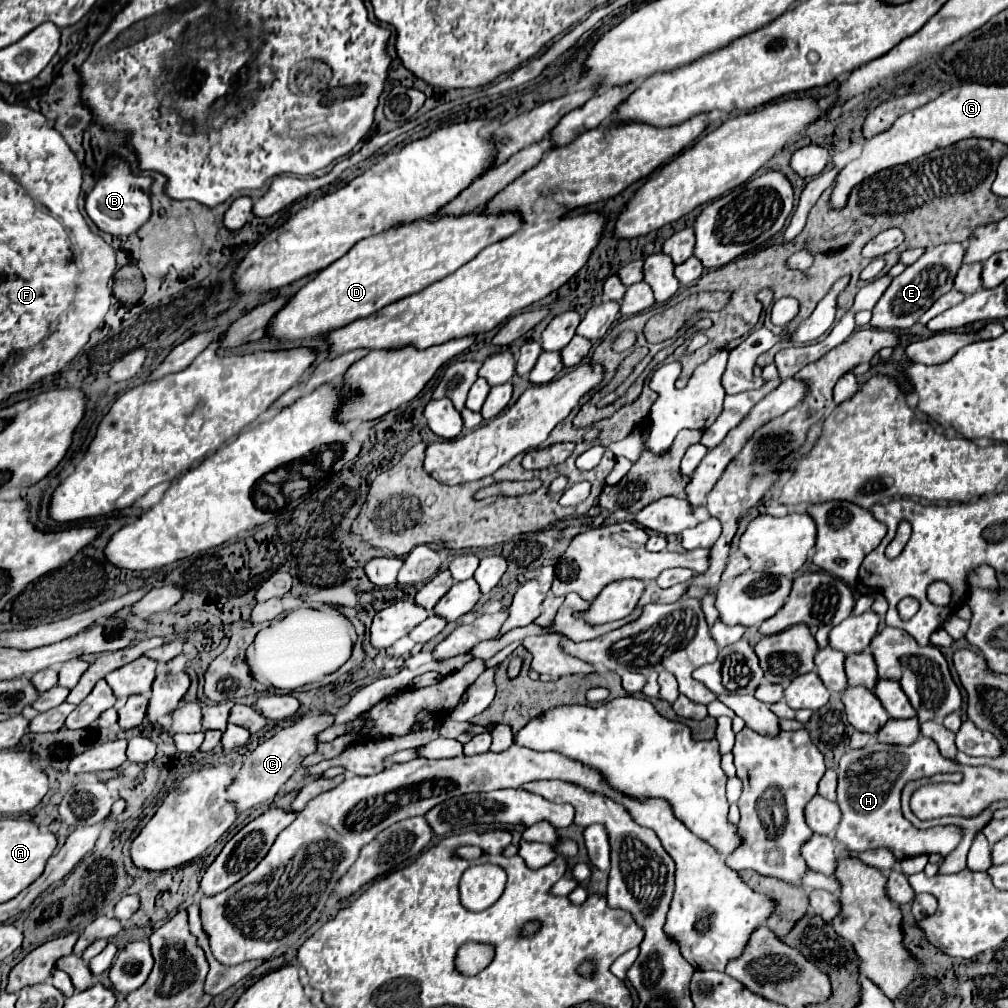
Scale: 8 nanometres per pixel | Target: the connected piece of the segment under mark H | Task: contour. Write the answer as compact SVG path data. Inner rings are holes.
M918 737L912 745L882 745L882 743L868 743L864 749L856 749L856 751L848 751L844 753L844 757L840 759L840 767L838 767L838 807L842 811L842 821L836 829L836 841L840 841L848 851L868 851L872 847L888 847L888 851L892 851L896 855L898 861L906 859L906 857L914 857L914 855L932 855L938 853L942 857L950 855L962 839L962 831L956 825L938 825L938 827L930 827L930 829L916 829L908 819L904 819L902 811L900 811L900 791L902 787L912 781L912 779L920 779L920 777L930 777L934 773L956 773L960 771L960 763L944 759L936 747L936 743L928 737Z

